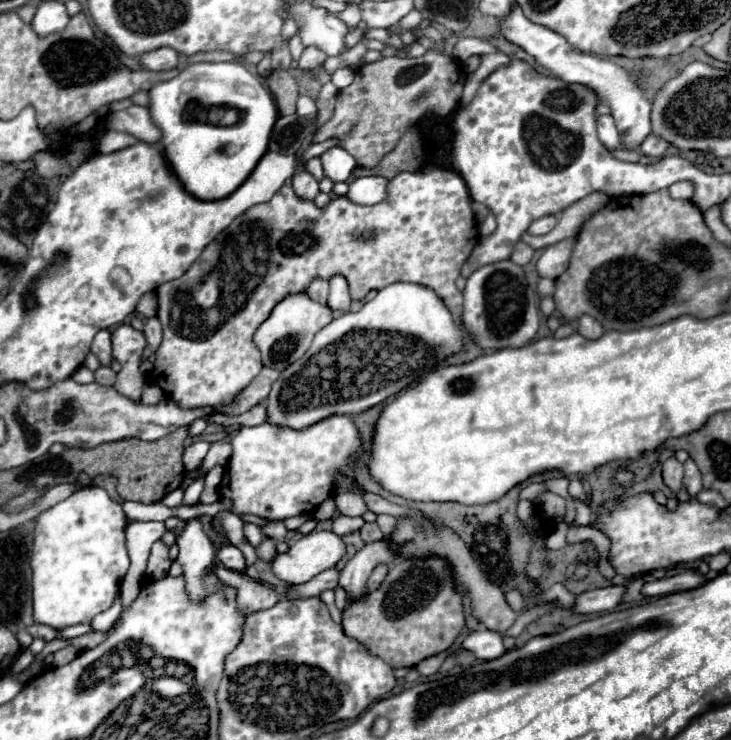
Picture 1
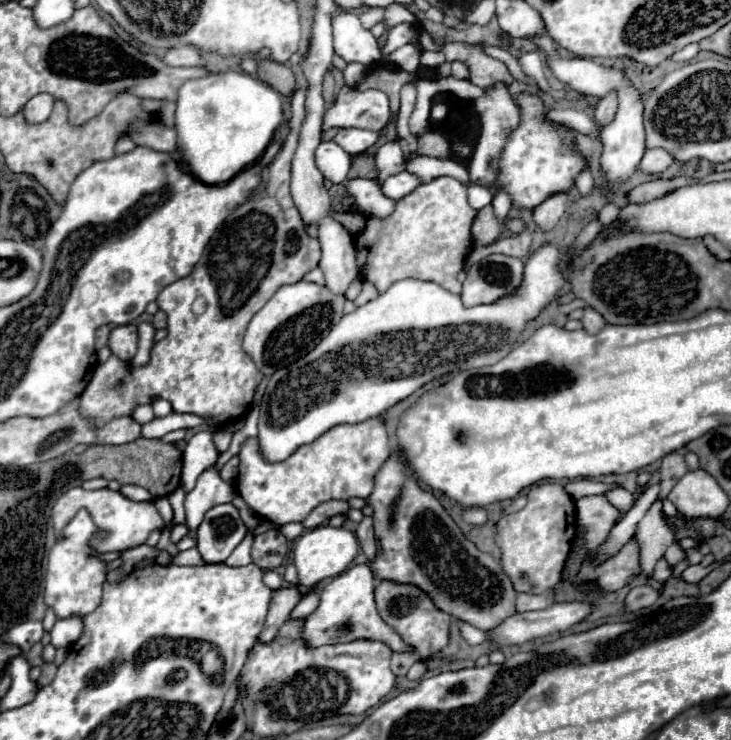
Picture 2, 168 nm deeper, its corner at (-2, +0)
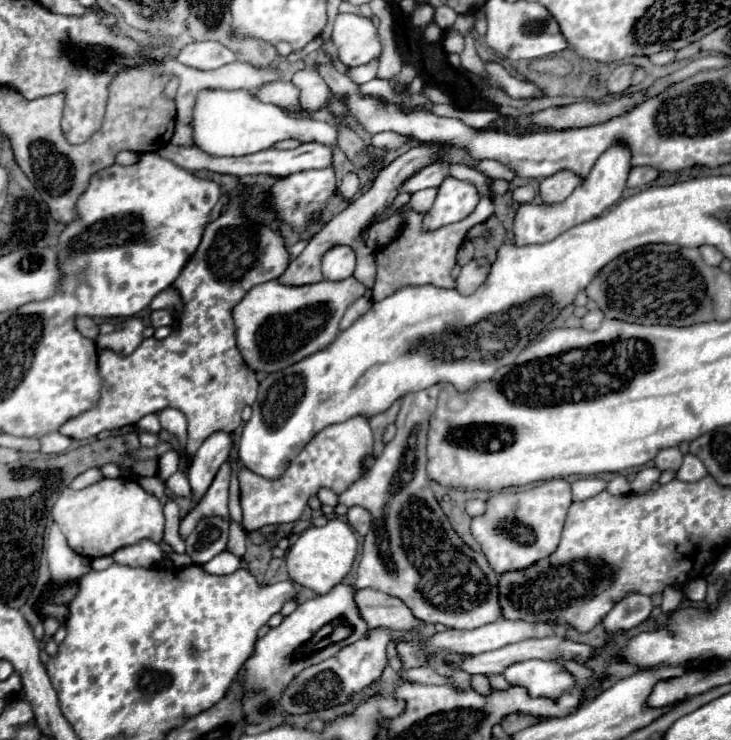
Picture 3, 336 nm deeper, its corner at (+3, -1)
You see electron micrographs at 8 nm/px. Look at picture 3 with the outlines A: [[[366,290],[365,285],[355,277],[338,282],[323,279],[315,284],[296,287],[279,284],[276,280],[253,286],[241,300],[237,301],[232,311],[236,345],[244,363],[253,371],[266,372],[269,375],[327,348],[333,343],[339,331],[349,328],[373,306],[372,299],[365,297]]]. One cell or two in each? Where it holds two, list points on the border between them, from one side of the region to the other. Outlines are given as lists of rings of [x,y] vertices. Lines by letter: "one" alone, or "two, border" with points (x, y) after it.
A: two, border (364, 296), (358, 298), (344, 312), (339, 322), (340, 330)

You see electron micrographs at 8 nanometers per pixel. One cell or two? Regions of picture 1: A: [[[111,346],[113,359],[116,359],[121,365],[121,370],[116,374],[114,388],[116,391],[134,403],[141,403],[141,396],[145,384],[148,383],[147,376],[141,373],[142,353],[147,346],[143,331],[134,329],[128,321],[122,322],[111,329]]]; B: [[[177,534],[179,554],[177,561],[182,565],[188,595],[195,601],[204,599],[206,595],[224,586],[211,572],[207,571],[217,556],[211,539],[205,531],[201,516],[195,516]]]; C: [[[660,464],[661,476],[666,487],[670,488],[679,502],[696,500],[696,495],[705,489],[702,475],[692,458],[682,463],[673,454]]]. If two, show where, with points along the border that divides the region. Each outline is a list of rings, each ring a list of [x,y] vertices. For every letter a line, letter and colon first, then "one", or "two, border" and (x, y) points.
A: one
B: one
C: two, border (683, 463), (682, 488), (688, 498)

